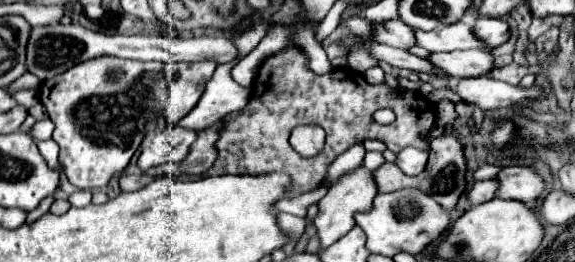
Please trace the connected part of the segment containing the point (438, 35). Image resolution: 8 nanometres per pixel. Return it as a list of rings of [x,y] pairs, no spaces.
[[[459,20],[449,26],[439,26],[437,30],[415,30],[415,42],[417,46],[429,50],[429,52],[453,52],[453,50],[469,50],[469,48],[481,48],[487,50],[477,38],[471,34],[471,22]]]

